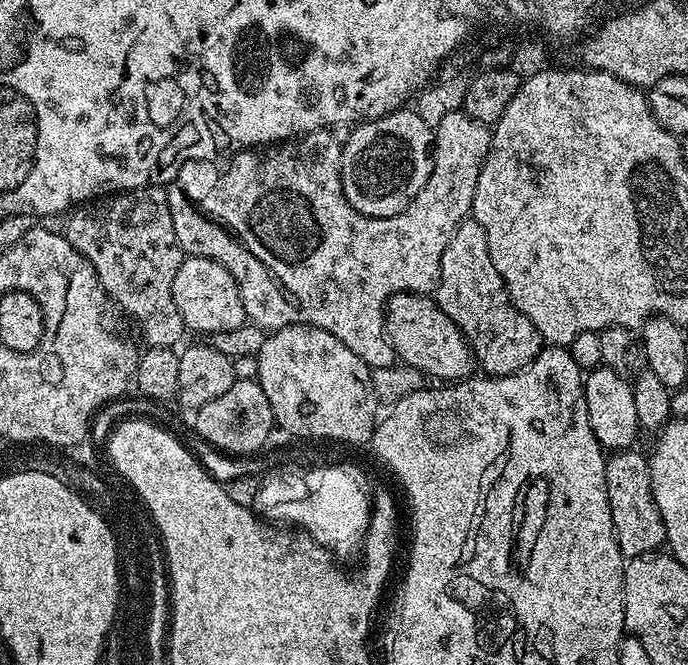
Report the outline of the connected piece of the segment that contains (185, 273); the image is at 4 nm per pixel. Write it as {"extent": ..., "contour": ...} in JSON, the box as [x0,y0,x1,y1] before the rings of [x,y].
{"extent":[174,256,246,332],"contour":[[[185,256],[174,277],[174,306],[182,314],[185,329],[196,332],[229,332],[246,323],[239,288],[230,271],[210,258]]]}

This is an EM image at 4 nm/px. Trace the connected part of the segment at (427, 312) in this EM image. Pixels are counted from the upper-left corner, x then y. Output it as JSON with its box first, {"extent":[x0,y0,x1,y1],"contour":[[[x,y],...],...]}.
{"extent":[384,292,474,382],"contour":[[[399,292],[391,296],[384,318],[384,331],[397,357],[417,368],[425,377],[437,376],[440,382],[459,382],[473,375],[474,357],[468,339],[454,322],[450,322],[431,295]]]}

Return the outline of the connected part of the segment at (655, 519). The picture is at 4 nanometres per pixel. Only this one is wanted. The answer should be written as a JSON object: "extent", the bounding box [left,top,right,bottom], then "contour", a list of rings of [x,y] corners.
{"extent":[605,450,666,558],"contour":[[[616,450],[605,459],[606,494],[610,498],[610,518],[614,522],[614,534],[625,558],[641,556],[665,547],[666,526],[654,502],[648,456],[637,450]]]}

